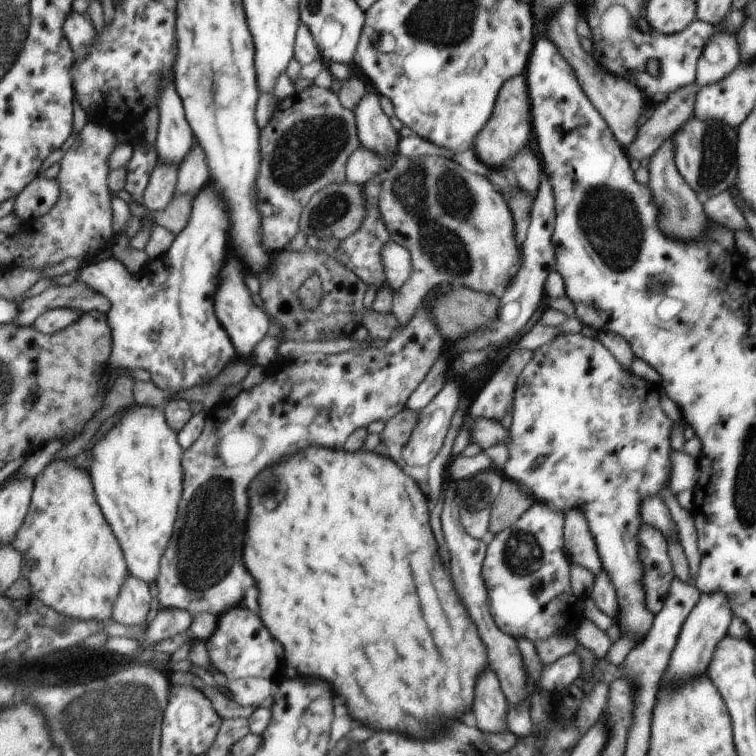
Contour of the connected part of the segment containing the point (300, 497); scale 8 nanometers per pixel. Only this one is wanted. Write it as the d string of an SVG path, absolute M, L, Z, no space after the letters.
M311 445L303 452L295 452L293 456L267 466L265 474L259 474L251 485L251 498L253 510L249 514L249 542L245 542L245 564L247 568L251 568L257 584L261 582L261 618L265 626L269 626L271 634L279 643L285 644L289 662L303 676L321 676L323 680L333 682L333 686L337 686L337 692L345 698L345 702L349 702L349 714L363 720L365 726L369 726L371 722L373 730L401 732L403 728L403 732L409 736L421 736L441 730L441 724L443 720L447 720L447 716L455 718L471 708L473 682L485 666L485 648L481 646L475 626L467 618L465 608L459 604L451 582L443 572L443 566L437 558L437 546L427 524L429 510L425 508L421 490L409 476L405 476L389 457L374 451L360 448L353 454L347 454L343 450Z

